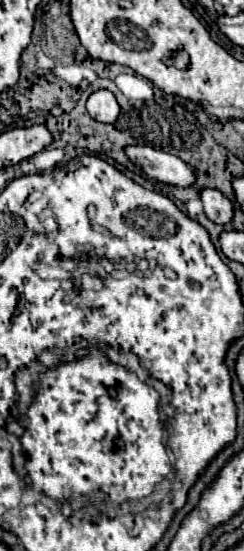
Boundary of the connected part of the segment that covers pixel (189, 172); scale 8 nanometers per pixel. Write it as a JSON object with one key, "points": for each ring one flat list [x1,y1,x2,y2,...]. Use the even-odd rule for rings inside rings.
{"points":[[126,147,126,155,140,165,146,175,162,183,176,187,192,187,196,183,196,169,170,153,152,147]]}

